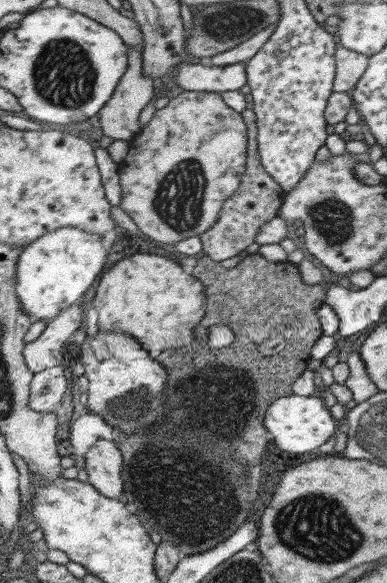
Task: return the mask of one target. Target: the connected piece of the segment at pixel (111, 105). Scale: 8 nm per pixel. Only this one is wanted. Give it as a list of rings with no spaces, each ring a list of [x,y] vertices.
[[[138,45],[133,49],[129,48],[128,70],[120,79],[119,86],[116,87],[115,94],[107,102],[107,106],[99,112],[102,133],[113,140],[126,140],[129,144],[142,130],[140,128],[140,114],[148,106],[148,102],[152,100],[154,90],[156,90],[152,81],[153,78],[146,76],[144,72],[143,51],[144,46],[142,45]]]

